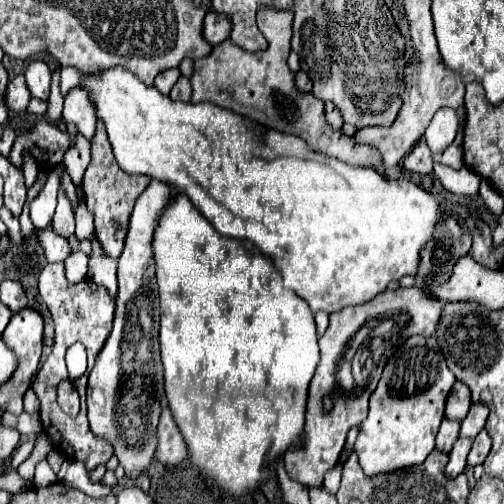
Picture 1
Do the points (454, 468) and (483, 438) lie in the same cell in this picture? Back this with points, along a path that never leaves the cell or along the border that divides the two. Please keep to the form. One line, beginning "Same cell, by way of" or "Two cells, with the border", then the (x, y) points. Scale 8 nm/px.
Two cells, with the border (467, 465), (467, 457), (470, 453), (470, 450), (472, 449), (473, 439)

